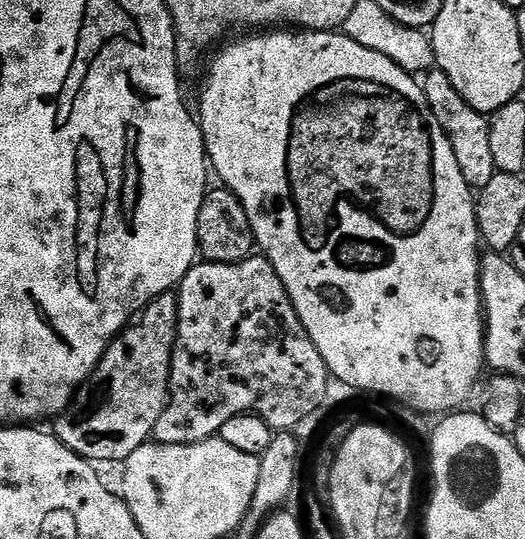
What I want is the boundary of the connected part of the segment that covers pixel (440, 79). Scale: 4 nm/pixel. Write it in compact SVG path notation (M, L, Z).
M432 70L428 77L423 77L422 87L426 94L426 102L430 102L430 110L448 140L448 147L454 150L455 167L462 170L462 178L466 178L469 188L484 188L486 182L490 182L490 178L494 178L497 172L494 166L494 153L490 151L489 117L483 112L475 112L465 102L462 94L454 90L445 72Z

